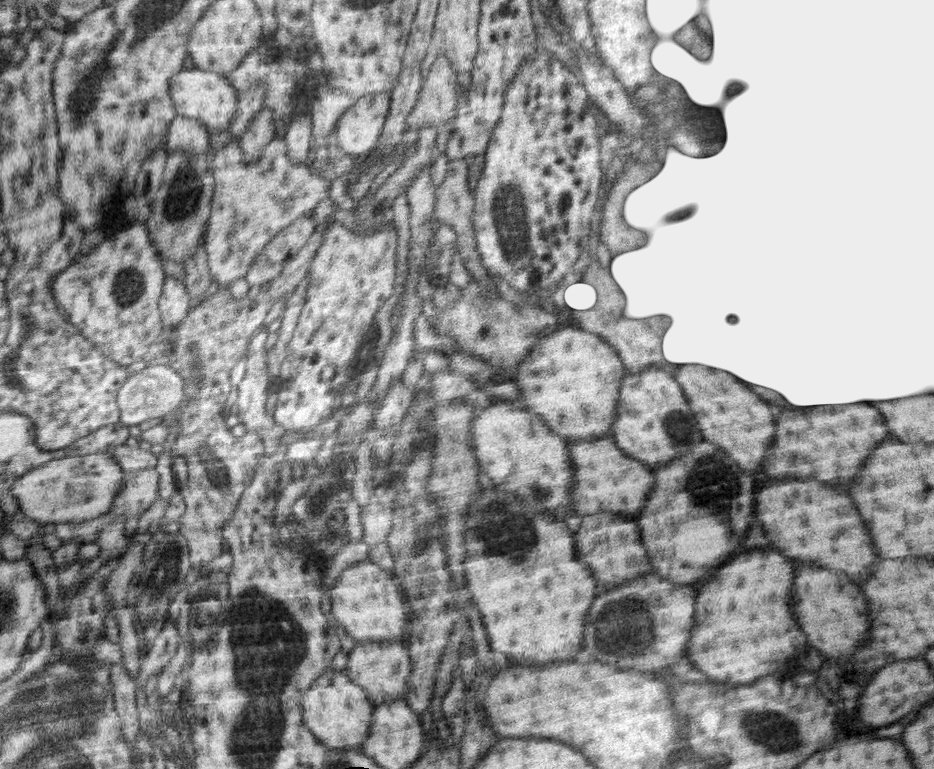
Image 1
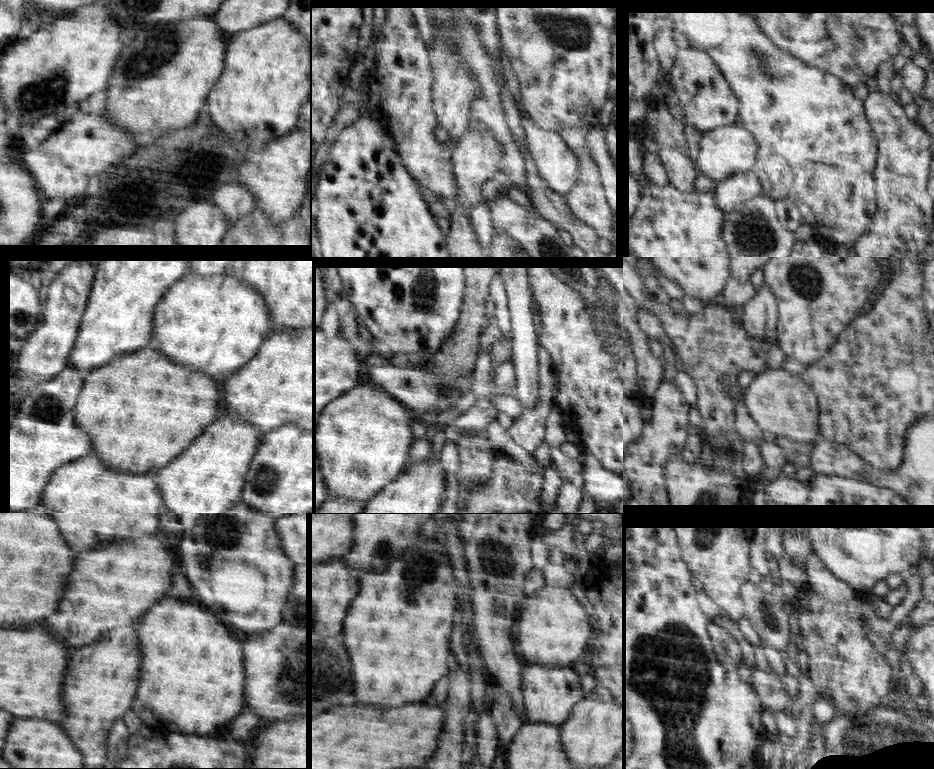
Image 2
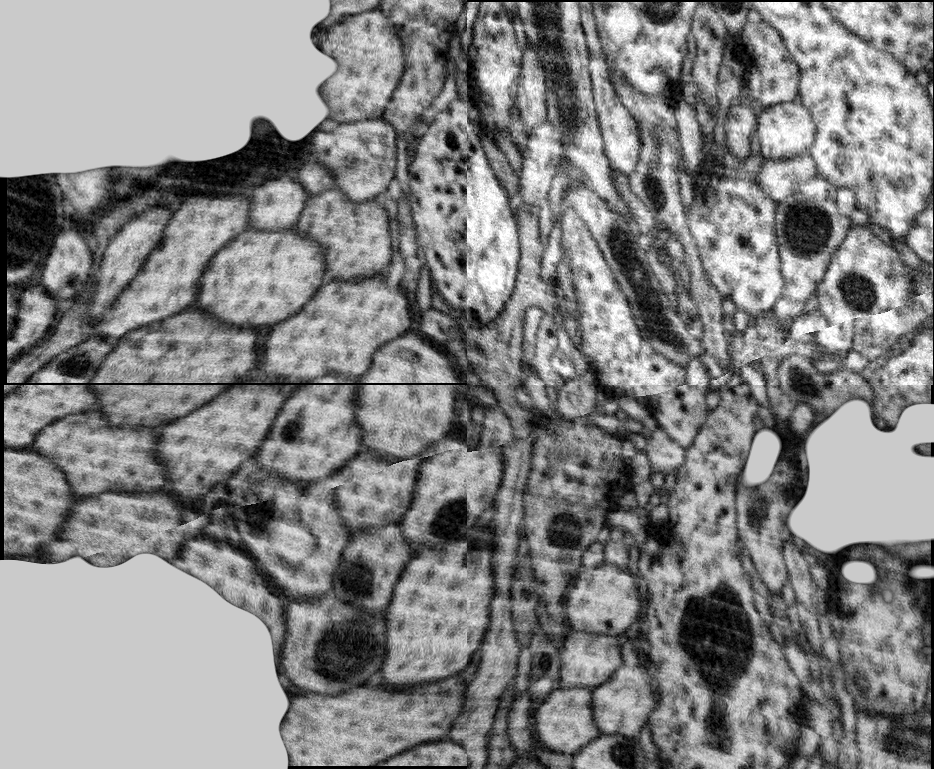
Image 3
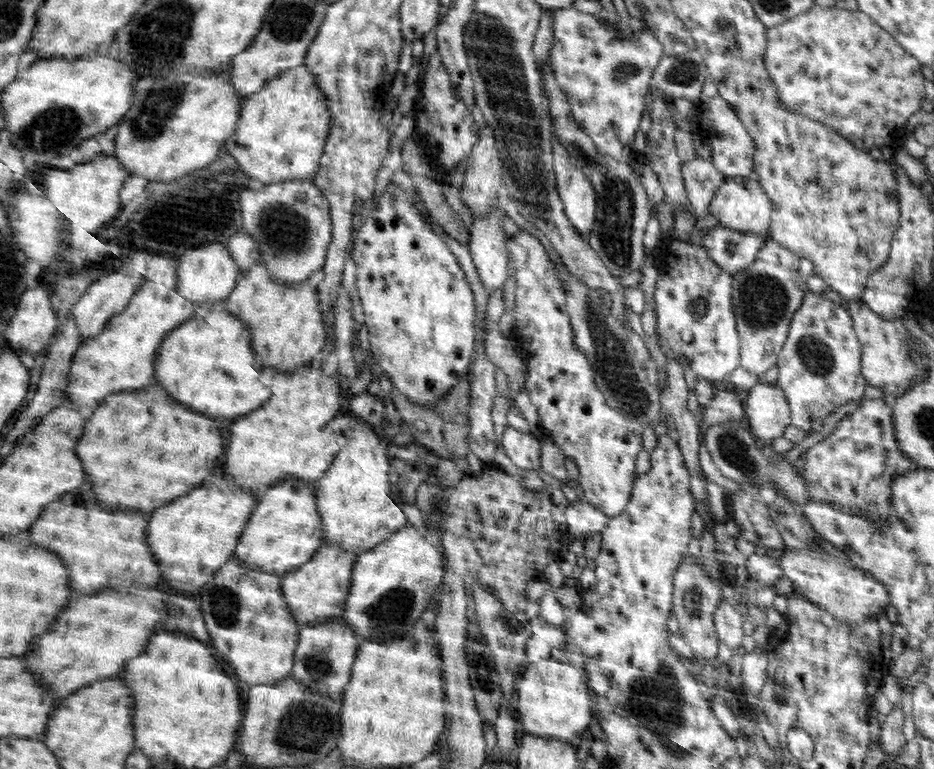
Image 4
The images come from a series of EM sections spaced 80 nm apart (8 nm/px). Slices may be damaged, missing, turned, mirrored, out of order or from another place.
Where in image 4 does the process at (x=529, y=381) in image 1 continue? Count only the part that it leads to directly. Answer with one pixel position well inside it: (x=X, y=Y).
(x=366, y=497)

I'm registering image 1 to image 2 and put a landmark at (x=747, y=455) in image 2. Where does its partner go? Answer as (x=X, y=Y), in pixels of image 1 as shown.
(x=185, y=434)

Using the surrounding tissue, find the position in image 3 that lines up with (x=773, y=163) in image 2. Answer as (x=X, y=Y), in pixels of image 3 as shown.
(x=834, y=143)

